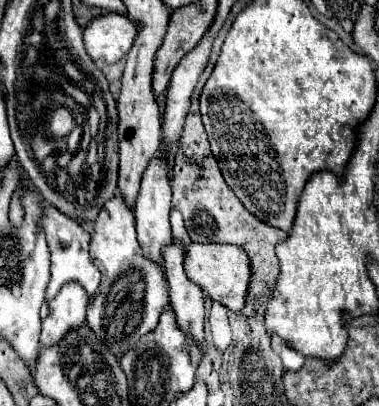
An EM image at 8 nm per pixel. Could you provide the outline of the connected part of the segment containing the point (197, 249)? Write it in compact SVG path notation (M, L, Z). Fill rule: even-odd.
M189 244L185 256L185 272L189 280L199 284L215 302L221 302L233 312L241 312L245 306L247 286L251 282L251 262L241 246L233 244Z

